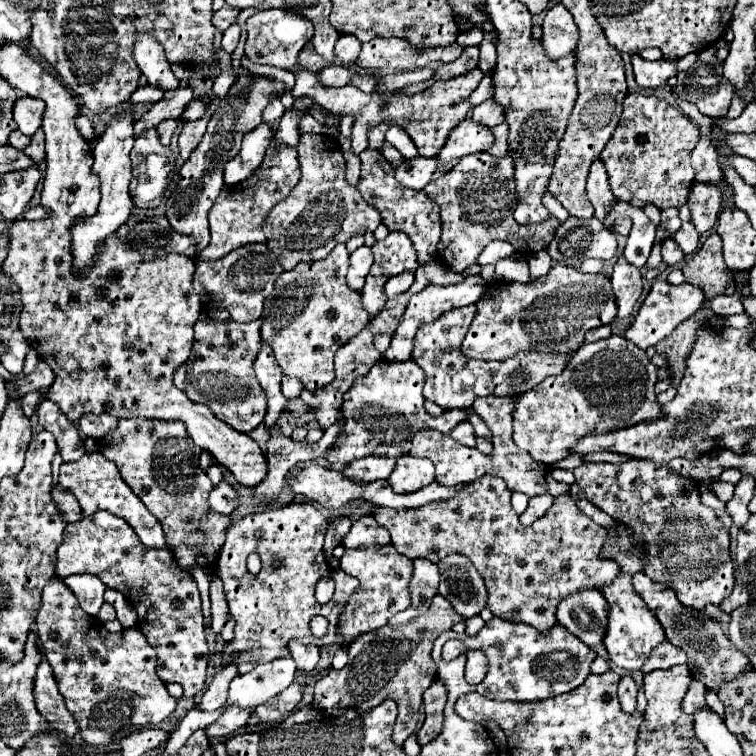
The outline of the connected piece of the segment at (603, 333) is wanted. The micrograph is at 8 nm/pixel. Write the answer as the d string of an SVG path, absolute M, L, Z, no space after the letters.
M599 326L585 334L585 342L597 342L597 340L603 340L609 336L611 336L611 326Z

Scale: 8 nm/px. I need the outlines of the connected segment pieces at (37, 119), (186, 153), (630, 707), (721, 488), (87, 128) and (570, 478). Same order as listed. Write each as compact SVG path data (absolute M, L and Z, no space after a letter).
M21 96L15 102L13 108L13 116L15 122L19 126L19 130L25 136L33 136L33 132L37 132L41 128L41 116L43 116L45 104L41 104L39 98L31 98L31 96Z
M203 116L201 120L183 124L183 130L179 134L179 154L181 154L181 158L189 158L193 148L197 148L197 144L201 142L201 136L205 134L209 118L211 116Z
M623 676L619 680L619 702L623 706L625 712L633 712L635 704L637 704L637 684L631 676Z
M717 480L717 482L713 484L713 492L715 492L715 496L717 496L719 500L723 500L723 502L729 502L729 500L733 498L735 486L733 486L733 484L727 484L727 482L721 482L721 480Z
M79 116L77 126L79 126L79 132L85 136L85 140L97 140L97 134L93 130L93 124L91 124L91 120L87 116Z
M553 468L551 470L551 475L558 482L567 484L569 486L571 486L576 481L575 476L574 476L574 474L573 474L573 472L571 470Z

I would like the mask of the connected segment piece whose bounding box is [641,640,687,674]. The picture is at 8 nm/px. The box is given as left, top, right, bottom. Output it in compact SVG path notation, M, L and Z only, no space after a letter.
M665 640L657 648L653 648L653 656L649 656L649 660L645 662L645 668L641 668L641 672L649 674L653 670L667 670L671 666L685 664L685 662L687 662L685 652L681 652L681 648L677 648Z

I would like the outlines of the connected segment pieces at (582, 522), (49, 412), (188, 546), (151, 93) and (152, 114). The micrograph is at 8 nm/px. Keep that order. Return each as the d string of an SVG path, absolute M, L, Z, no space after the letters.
M483 476L481 480L467 484L465 492L457 492L457 496L453 496L451 500L437 500L421 508L411 510L377 508L375 518L381 526L385 526L391 532L395 550L411 560L427 558L431 562L437 562L451 552L465 554L485 580L489 592L487 608L493 612L493 616L509 622L523 622L541 632L557 624L555 608L565 596L581 588L601 588L603 584L613 582L619 574L617 564L613 560L599 558L603 540L607 538L605 528L597 526L591 518L587 518L579 510L571 494L557 496L553 506L541 520L537 520L533 526L523 526L519 524L519 516L511 508L511 490L507 488L505 480L497 480L497 476Z
M43 400L39 404L37 418L39 424L55 436L59 454L65 462L79 460L85 454L81 432L77 432L77 426L65 418L65 414L57 408L57 404L53 404L53 400Z
M149 418L119 420L117 430L99 440L99 452L117 464L129 488L133 488L149 512L159 518L179 568L191 570L193 566L209 566L209 570L215 570L231 516L209 516L211 508L207 498L213 484L199 468L203 450L189 440L185 424L179 420L165 422Z
M139 86L133 94L131 94L131 102L133 104L143 104L143 102L157 102L161 100L163 92L161 88L153 88L153 86Z
M189 86L187 88L177 88L173 92L165 92L165 98L157 104L153 104L153 108L135 122L135 136L139 136L145 128L157 128L159 122L167 120L167 118L179 118L183 114L183 110L189 106L191 100L197 100L201 96L197 96Z

